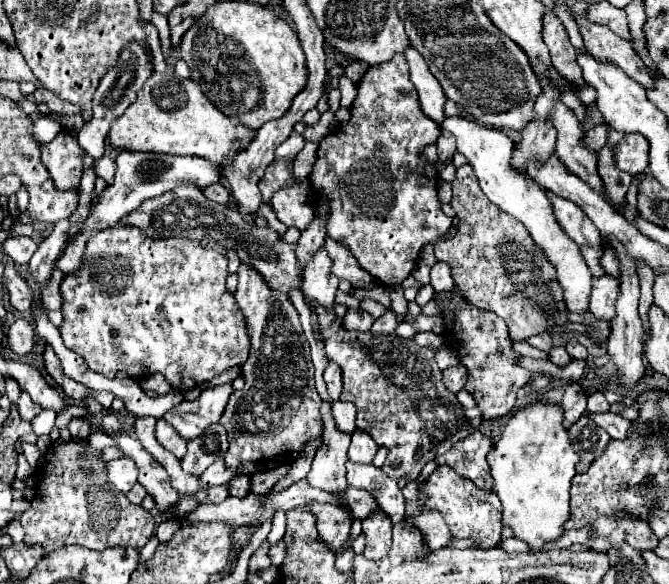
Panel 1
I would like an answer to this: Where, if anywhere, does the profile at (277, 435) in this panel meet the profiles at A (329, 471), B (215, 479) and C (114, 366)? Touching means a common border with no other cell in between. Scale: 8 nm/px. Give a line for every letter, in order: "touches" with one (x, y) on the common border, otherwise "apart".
A: touches (321, 418)
B: touches (226, 465)
C: touches (247, 326)

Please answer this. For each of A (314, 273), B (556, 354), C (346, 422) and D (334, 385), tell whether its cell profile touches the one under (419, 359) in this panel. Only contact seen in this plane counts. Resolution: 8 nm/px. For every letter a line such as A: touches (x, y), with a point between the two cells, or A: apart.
A: touches (323, 307)
B: apart
C: touches (354, 409)
D: touches (341, 376)

